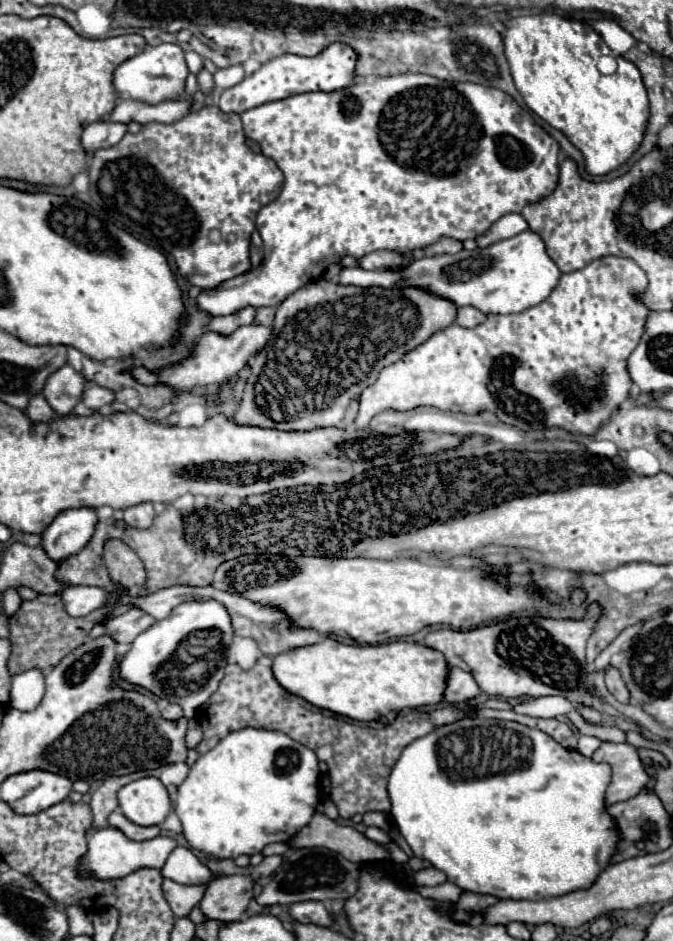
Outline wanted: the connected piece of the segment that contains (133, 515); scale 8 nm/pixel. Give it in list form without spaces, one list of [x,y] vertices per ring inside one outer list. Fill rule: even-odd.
[[[143,502],[131,508],[125,508],[125,522],[133,528],[149,528],[155,518],[155,510],[151,502]]]

